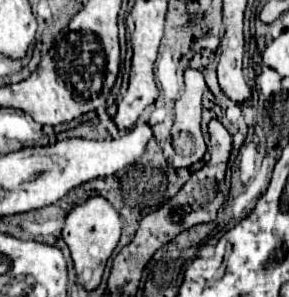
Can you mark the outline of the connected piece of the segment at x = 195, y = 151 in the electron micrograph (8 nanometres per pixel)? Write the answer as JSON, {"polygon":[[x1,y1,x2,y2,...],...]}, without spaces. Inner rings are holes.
{"polygon":[[188,68,184,72,184,84,186,84,186,88,184,88,180,100,176,102,176,120,172,126,172,142,170,142,172,150,166,150,166,160,172,168,190,168,192,164,200,162,207,151,201,129,202,94,206,90,206,82,204,82,202,72]]}

